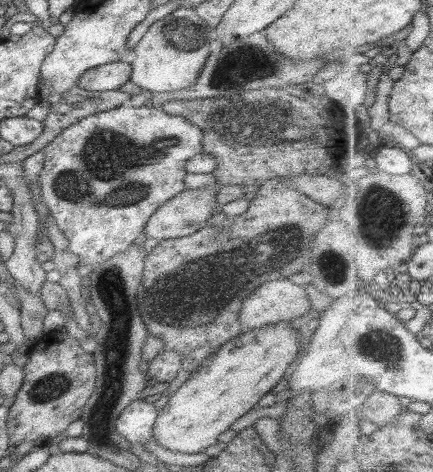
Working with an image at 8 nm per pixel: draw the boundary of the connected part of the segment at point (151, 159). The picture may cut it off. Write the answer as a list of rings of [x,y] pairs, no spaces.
[[[126,103],[108,111],[86,116],[79,122],[63,129],[52,142],[44,146],[42,152],[45,155],[45,162],[43,162],[43,169],[38,176],[38,183],[41,185],[42,207],[50,212],[55,219],[55,223],[57,223],[57,228],[63,232],[69,241],[68,251],[79,256],[79,265],[94,270],[99,264],[109,260],[111,256],[127,250],[131,244],[138,242],[137,237],[145,229],[149,218],[155,215],[155,212],[163,204],[166,204],[167,200],[173,199],[176,195],[179,195],[179,192],[186,190],[184,179],[188,173],[184,167],[193,156],[202,153],[204,143],[203,129],[191,124],[191,121],[187,121],[181,116],[171,116],[163,109],[160,110],[150,104],[133,107]]]

